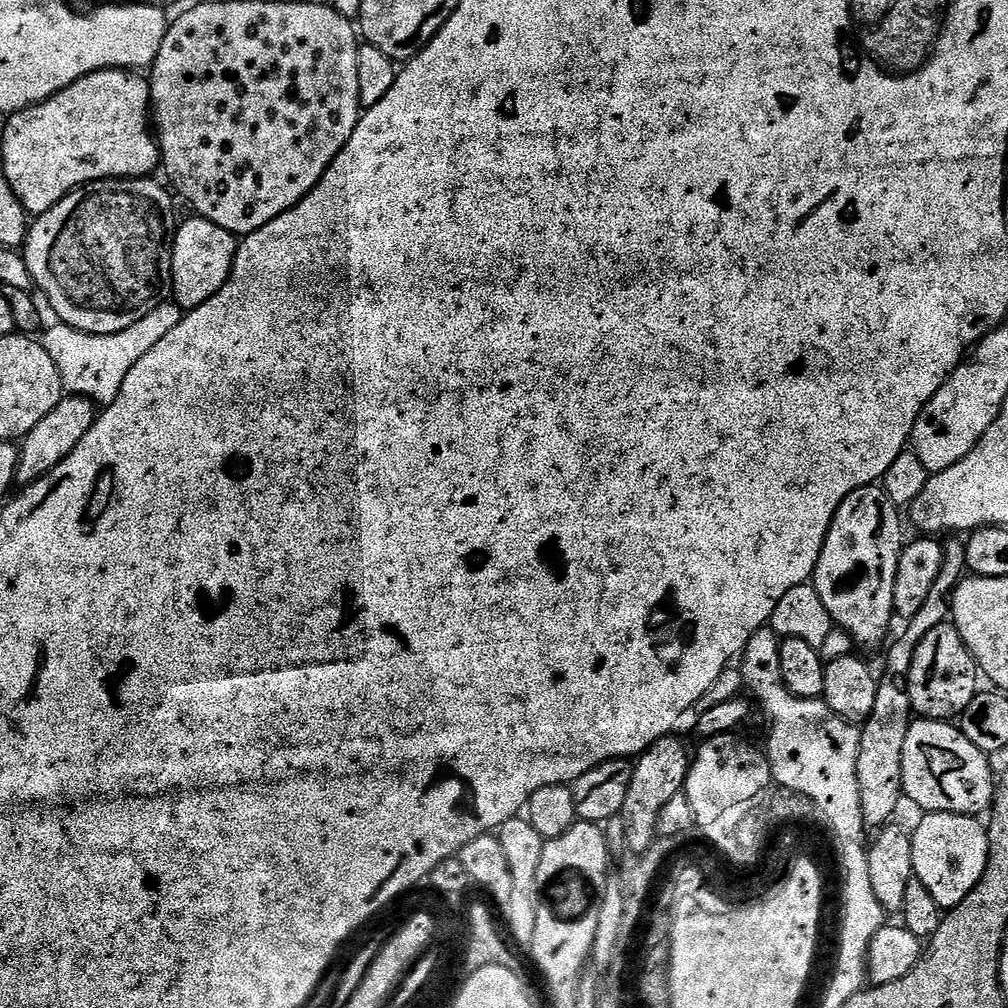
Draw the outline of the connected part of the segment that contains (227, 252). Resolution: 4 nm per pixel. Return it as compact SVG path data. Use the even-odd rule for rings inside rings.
M193 215L176 229L174 246L172 247L172 287L171 295L181 309L191 310L202 306L228 281L232 263L236 257L238 240L233 233L222 226Z

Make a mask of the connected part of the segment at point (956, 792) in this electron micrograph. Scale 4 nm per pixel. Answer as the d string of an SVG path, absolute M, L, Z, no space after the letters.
M917 719L909 726L909 733L902 749L901 786L903 795L913 800L925 813L953 812L963 816L979 817L980 812L991 809L998 787L997 777L992 777L992 768L988 765L989 757L966 734L962 734L955 723L942 720Z

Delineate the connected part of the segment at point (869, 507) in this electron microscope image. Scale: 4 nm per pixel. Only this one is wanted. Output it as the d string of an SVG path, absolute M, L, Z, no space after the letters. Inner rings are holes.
M869 486L850 493L838 506L832 519L818 566L812 574L811 583L822 598L822 606L832 616L833 625L845 628L860 644L880 644L888 636L888 627L894 621L894 582L898 574L900 554L906 547L904 528L900 525L901 509L884 492L883 487Z

